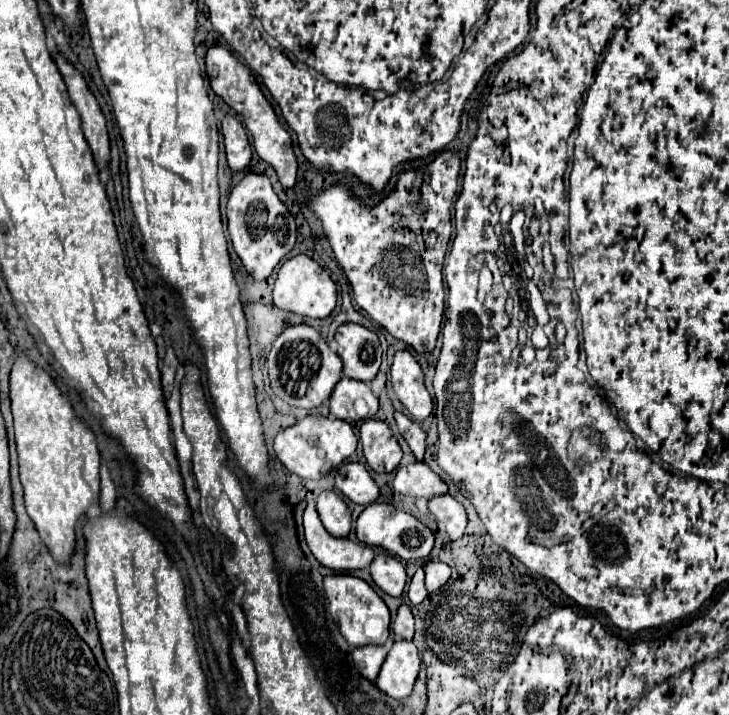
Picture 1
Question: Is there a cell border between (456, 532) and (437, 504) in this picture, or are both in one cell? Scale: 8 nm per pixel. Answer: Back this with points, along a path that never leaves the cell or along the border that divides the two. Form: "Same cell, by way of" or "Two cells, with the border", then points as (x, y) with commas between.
Same cell, by way of (456, 513)

